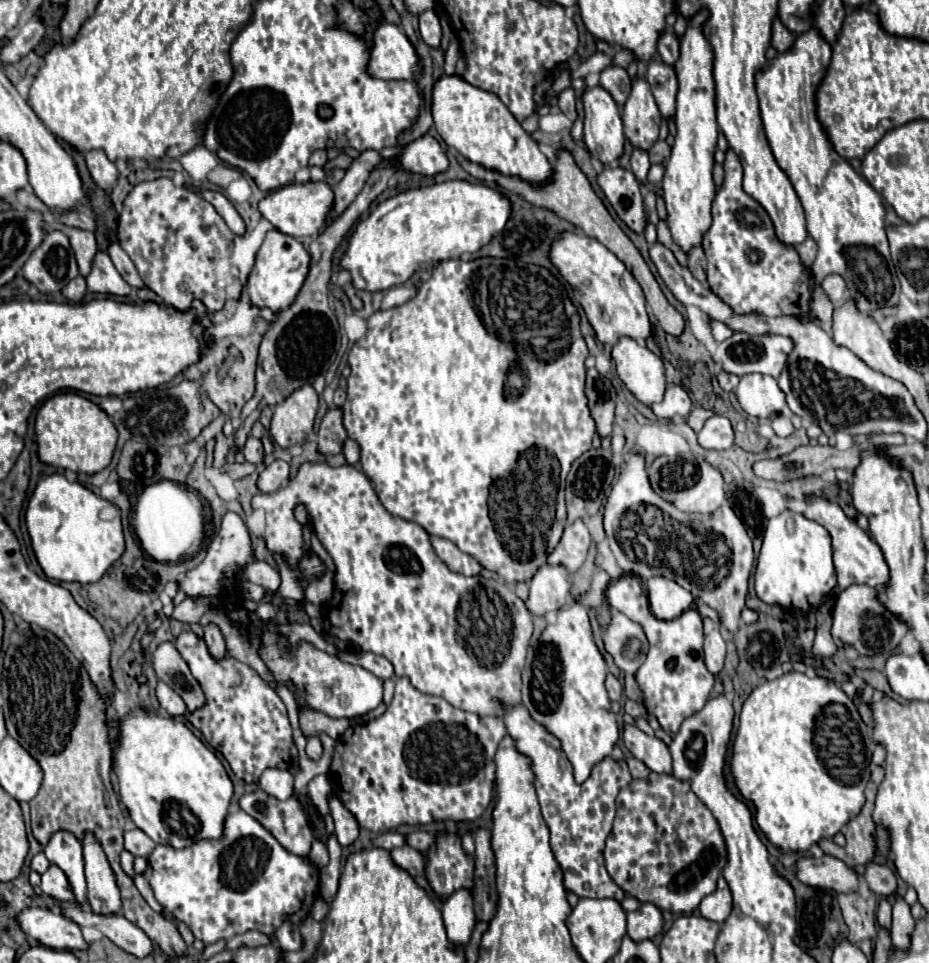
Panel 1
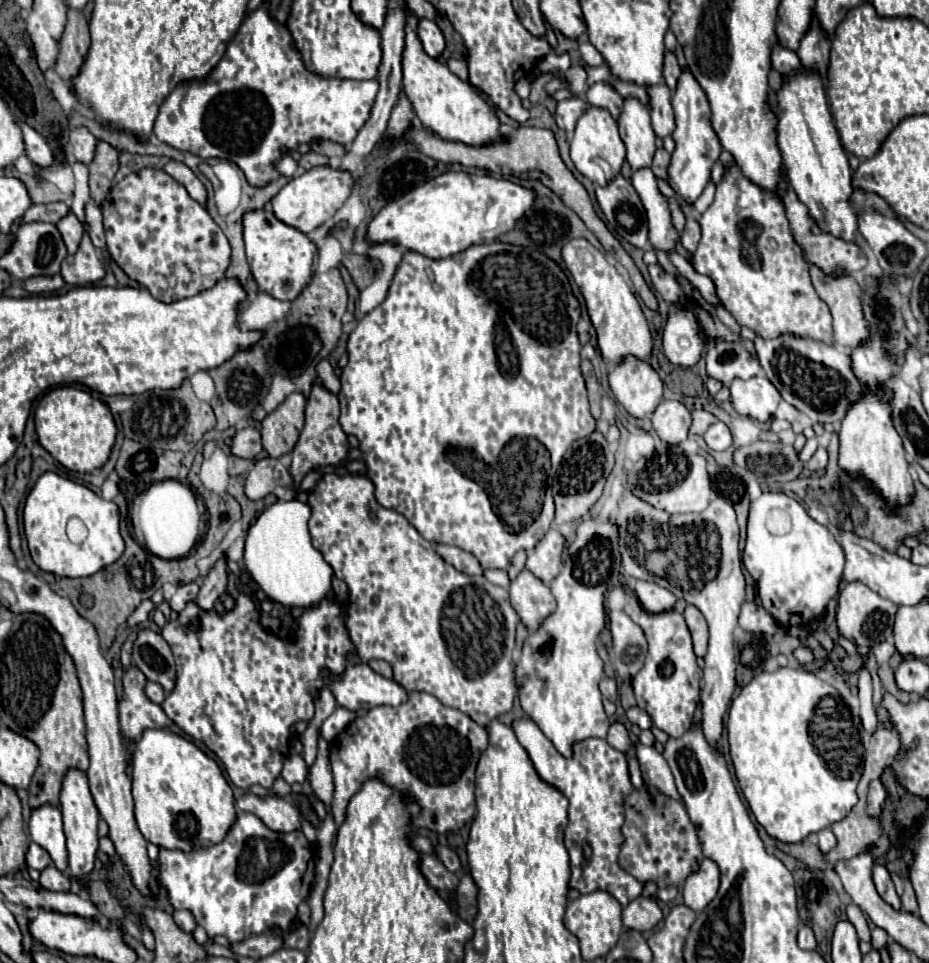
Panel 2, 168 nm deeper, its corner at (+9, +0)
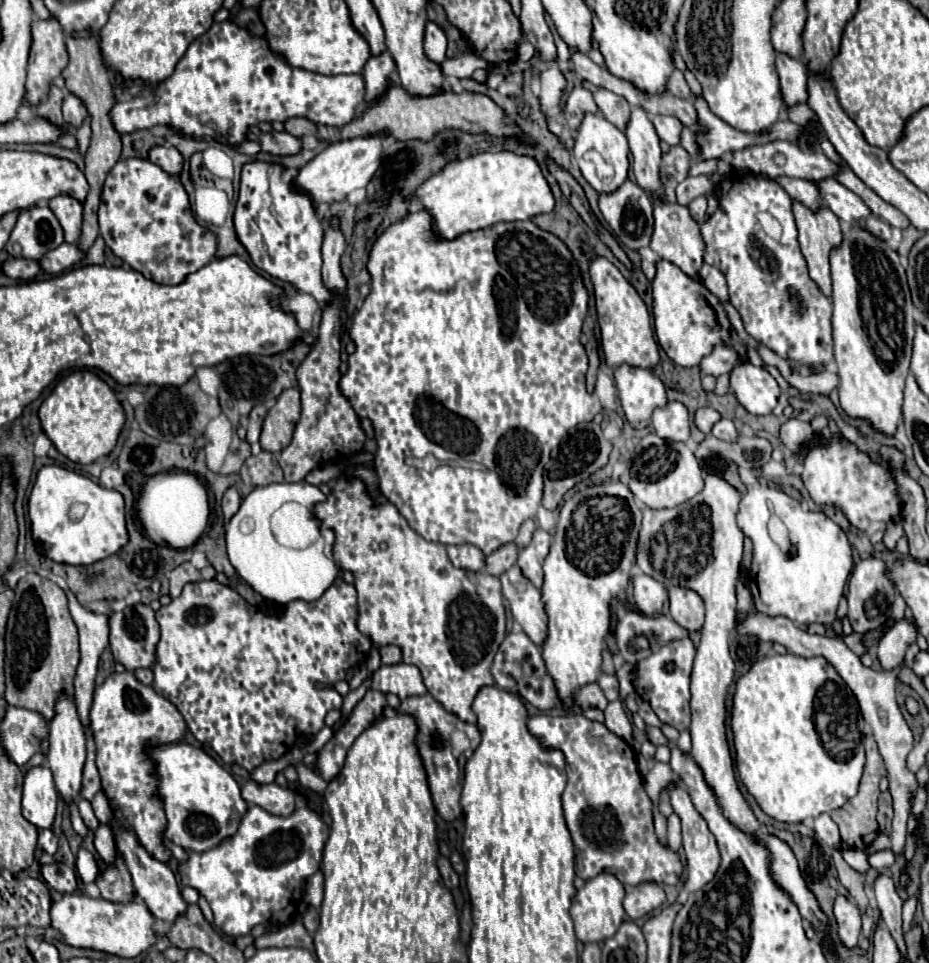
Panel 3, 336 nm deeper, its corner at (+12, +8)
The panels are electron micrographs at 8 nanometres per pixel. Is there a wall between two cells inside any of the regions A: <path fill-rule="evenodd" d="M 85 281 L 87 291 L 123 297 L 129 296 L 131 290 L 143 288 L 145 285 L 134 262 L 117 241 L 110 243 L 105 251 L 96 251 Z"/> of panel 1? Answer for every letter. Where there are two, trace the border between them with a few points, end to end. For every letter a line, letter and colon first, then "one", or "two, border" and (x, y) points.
A: two, border (105, 251), (119, 275), (132, 289)

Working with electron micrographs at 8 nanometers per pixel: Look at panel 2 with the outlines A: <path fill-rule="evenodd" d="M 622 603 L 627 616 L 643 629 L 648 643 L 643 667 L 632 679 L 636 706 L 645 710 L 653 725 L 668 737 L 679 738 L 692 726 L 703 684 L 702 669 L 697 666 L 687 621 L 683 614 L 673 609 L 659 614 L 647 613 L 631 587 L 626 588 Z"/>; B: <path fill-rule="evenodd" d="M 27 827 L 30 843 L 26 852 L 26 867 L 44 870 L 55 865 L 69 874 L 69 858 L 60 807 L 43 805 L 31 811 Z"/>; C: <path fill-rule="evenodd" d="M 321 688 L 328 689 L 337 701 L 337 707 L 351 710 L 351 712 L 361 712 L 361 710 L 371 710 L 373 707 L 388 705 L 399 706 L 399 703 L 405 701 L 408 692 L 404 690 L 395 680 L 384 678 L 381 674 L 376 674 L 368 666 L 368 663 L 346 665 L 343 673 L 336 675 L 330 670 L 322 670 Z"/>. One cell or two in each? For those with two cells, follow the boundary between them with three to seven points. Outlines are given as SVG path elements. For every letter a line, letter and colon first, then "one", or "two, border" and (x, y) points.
A: one
B: two, border (30, 841), (38, 843), (48, 854), (53, 864)
C: one

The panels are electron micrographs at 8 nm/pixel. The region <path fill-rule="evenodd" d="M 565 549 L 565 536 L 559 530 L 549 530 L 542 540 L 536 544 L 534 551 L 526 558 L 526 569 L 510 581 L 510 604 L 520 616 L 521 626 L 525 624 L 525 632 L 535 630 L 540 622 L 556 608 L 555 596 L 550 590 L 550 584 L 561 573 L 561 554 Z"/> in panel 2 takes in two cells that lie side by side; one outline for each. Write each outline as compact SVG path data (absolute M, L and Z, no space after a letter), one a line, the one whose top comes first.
M549 530L526 558L526 569L550 585L561 573L561 554L565 549L565 536L559 530Z
M524 569L510 581L510 604L520 616L521 626L525 624L525 632L535 630L540 622L556 608L555 596L550 585L532 574L529 569Z

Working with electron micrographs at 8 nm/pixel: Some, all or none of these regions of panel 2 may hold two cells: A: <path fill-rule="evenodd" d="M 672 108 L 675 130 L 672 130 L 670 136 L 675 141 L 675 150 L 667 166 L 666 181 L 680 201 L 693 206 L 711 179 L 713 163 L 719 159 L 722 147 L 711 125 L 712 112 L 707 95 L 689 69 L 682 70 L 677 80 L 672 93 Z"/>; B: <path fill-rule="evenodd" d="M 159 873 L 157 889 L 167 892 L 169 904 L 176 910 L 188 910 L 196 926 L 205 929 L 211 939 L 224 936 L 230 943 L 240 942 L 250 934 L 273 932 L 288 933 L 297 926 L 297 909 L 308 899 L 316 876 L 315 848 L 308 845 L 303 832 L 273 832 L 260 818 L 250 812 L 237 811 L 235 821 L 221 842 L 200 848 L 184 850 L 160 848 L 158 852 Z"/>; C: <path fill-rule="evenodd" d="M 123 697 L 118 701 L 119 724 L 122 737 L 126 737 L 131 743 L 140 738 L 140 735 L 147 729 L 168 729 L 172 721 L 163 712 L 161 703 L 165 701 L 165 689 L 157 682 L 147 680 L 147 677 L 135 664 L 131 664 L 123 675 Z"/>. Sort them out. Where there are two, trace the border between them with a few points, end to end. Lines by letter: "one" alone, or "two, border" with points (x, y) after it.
A: one
B: one
C: two, border (148, 681), (144, 686), (144, 693), (159, 705)

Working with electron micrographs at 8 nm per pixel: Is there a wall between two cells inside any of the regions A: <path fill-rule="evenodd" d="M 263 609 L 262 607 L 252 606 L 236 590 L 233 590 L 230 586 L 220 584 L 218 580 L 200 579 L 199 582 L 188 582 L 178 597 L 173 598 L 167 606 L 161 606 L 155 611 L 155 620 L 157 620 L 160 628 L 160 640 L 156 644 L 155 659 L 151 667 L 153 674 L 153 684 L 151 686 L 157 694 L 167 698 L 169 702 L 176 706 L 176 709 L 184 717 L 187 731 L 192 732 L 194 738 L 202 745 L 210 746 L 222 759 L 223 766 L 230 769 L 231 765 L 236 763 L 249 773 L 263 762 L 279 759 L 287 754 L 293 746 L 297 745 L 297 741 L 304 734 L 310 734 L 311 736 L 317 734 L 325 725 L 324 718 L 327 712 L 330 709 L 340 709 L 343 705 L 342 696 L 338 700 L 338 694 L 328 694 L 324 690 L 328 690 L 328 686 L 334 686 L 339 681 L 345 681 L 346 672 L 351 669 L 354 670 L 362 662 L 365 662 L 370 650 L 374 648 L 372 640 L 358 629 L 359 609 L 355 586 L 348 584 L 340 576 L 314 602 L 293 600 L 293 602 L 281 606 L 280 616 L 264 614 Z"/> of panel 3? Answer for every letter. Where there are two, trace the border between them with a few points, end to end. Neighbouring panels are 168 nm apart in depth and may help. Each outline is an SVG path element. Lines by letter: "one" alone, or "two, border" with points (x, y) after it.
A: one

